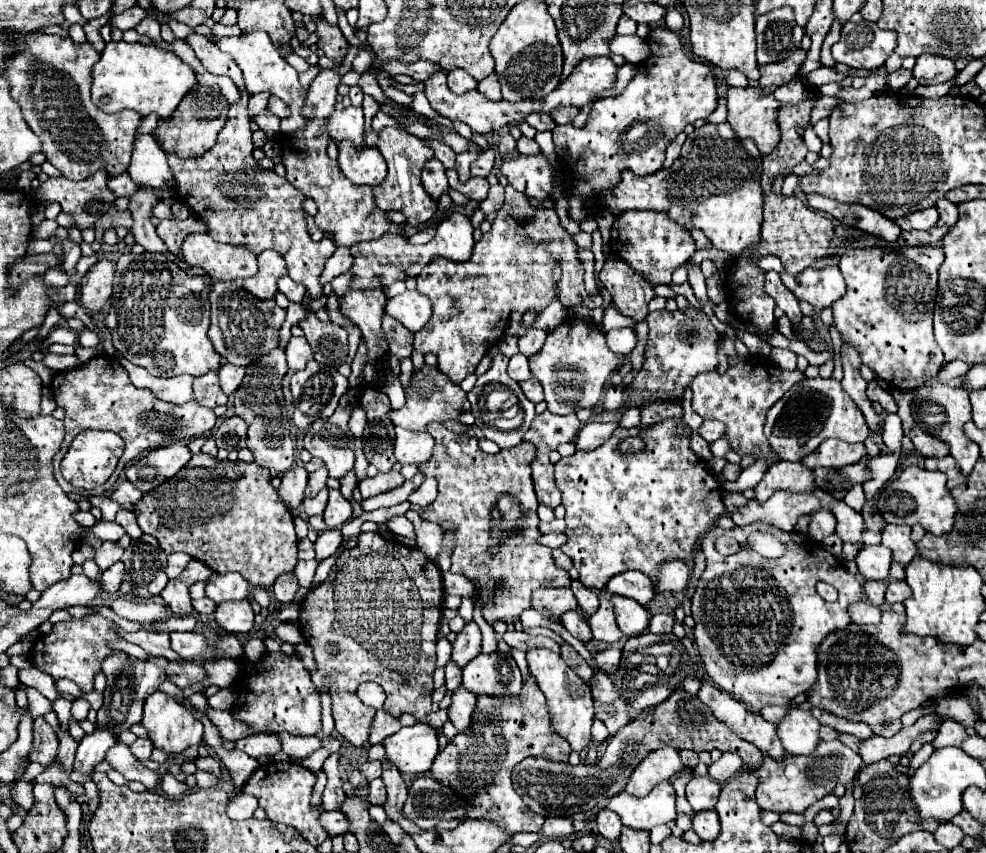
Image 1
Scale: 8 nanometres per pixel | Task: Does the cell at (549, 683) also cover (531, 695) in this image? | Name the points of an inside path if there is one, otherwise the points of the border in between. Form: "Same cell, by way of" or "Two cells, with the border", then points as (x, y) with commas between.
Two cells, with the border (530, 674), (536, 678), (541, 692), (545, 695), (552, 733), (564, 738), (570, 744), (572, 751)

